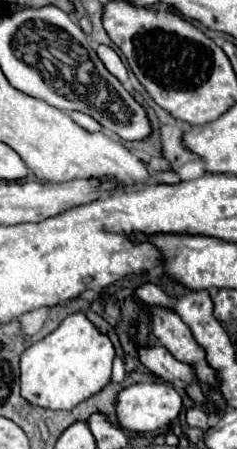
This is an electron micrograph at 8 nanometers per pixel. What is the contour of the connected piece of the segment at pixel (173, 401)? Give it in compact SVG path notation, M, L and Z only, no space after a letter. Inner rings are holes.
M163 381L137 383L123 389L117 395L117 417L121 427L137 431L137 433L165 429L165 425L171 425L177 419L177 415L181 413L181 407L183 407L181 395L171 385L165 385Z

